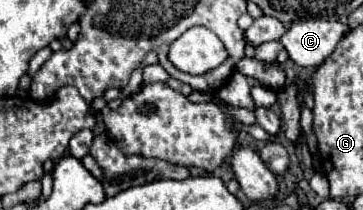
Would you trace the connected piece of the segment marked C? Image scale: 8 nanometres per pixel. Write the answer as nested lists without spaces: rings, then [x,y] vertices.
[[[299,20],[293,22],[281,36],[281,44],[297,66],[315,68],[325,62],[327,56],[331,56],[337,42],[347,34],[347,30],[347,24],[341,24],[339,20]]]

